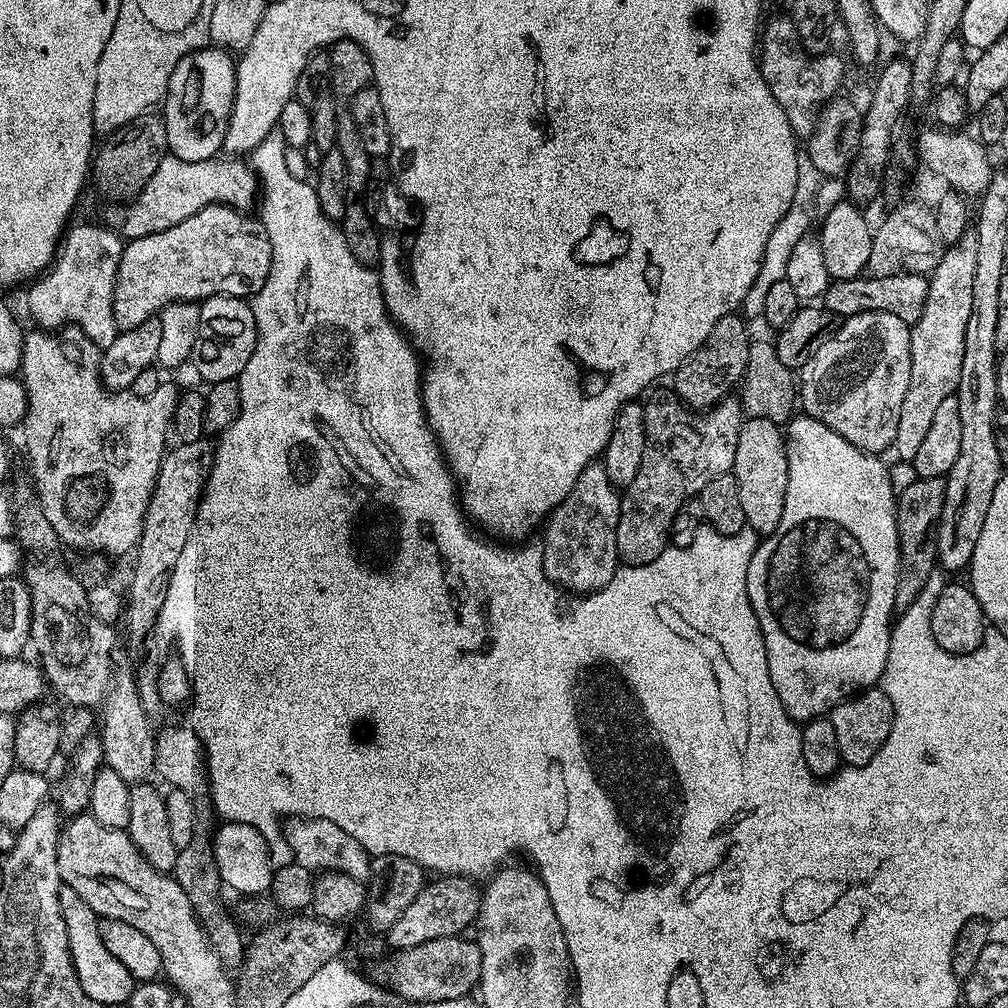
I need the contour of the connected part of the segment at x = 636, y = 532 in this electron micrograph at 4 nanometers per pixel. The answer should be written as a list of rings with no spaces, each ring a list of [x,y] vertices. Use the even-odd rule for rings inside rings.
[[[675,391],[655,392],[647,397],[649,400],[643,401],[646,450],[642,454],[642,466],[638,466],[634,482],[630,482],[623,489],[620,498],[616,554],[625,565],[645,564],[658,558],[658,554],[662,554],[662,550],[669,547],[674,514],[678,514],[683,504],[699,497],[710,478],[718,478],[732,471],[734,450],[738,450],[738,434],[746,419],[741,401],[736,398],[725,398],[707,410],[693,410]]]

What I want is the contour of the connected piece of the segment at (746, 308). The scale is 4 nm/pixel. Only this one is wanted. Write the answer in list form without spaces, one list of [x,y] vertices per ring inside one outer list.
[[[806,158],[798,162],[798,186],[794,190],[794,202],[786,214],[774,226],[770,238],[766,238],[766,250],[762,254],[762,266],[758,266],[758,278],[754,278],[754,286],[746,294],[742,305],[742,312],[745,317],[760,316],[764,312],[764,307],[769,307],[770,297],[774,290],[779,289],[785,283],[787,267],[789,265],[790,254],[794,251],[794,246],[801,242],[804,236],[809,235],[812,224],[812,211],[816,208],[816,195],[820,192],[822,177],[820,171]]]

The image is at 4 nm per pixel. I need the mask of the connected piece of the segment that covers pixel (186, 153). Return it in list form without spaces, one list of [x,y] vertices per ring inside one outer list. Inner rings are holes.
[[[205,46],[186,54],[186,58],[174,66],[168,93],[162,101],[168,152],[186,162],[213,159],[224,147],[235,93],[236,65],[225,49]]]

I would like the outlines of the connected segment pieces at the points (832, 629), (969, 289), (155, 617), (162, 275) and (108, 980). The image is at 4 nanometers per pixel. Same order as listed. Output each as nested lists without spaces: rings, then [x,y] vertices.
[[[793,415],[786,425],[786,443],[788,481],[782,518],[778,521],[778,528],[757,543],[754,554],[750,558],[750,566],[746,570],[746,594],[750,598],[750,606],[756,611],[758,626],[766,642],[766,662],[770,670],[770,682],[774,682],[774,690],[790,719],[807,722],[827,717],[836,705],[849,696],[881,683],[886,658],[890,654],[890,634],[894,623],[896,591],[900,577],[900,543],[896,525],[897,493],[894,488],[892,492],[892,480],[888,477],[888,468],[880,461],[883,459],[879,455],[858,450],[858,446],[846,442],[846,438],[834,434],[830,426],[818,422],[813,416]]]
[[[975,231],[961,234],[955,244],[947,245],[939,253],[928,276],[928,293],[922,318],[911,325],[910,386],[902,398],[902,414],[898,414],[898,434],[894,438],[894,452],[911,462],[944,399],[956,395],[958,378],[962,378],[962,350],[966,350],[966,322],[974,306],[974,270],[978,259],[978,238]]]
[[[203,438],[196,442],[177,443],[176,448],[169,447],[165,451],[164,460],[160,464],[150,506],[143,520],[142,534],[133,555],[130,594],[124,611],[124,622],[127,622],[129,630],[128,644],[136,652],[143,650],[148,634],[159,621],[165,582],[193,529],[197,506],[204,494],[204,482],[212,466],[214,448],[207,442]]]
[[[211,204],[170,230],[125,243],[114,282],[114,322],[125,332],[153,319],[168,304],[203,302],[212,296],[251,298],[266,286],[271,265],[268,228],[239,208]]]
[[[66,887],[60,889],[60,909],[62,910],[62,918],[66,922],[72,965],[82,990],[101,1006],[108,1006],[108,1004],[127,1005],[128,999],[131,998],[132,992],[136,989],[137,981],[132,979],[126,966],[122,966],[122,962],[118,962],[118,958],[114,958],[114,954],[110,954],[110,950],[106,950],[100,937],[101,921],[96,912],[90,910],[90,906],[86,906],[86,902],[82,902],[82,898],[78,898],[78,894],[74,894],[74,890]]]

